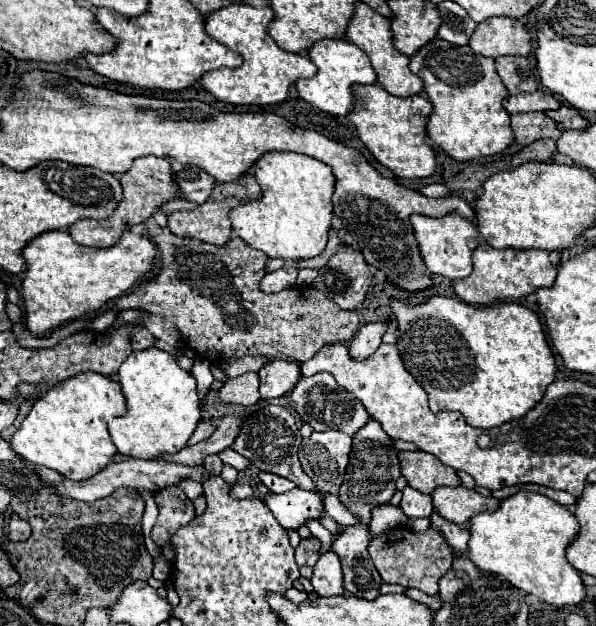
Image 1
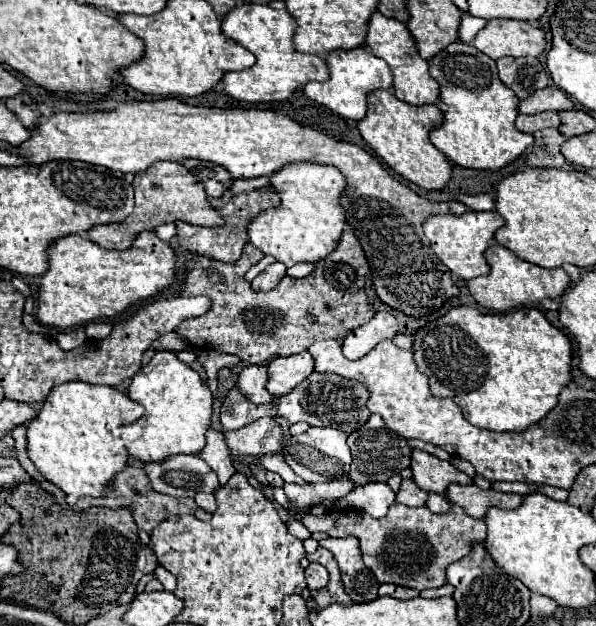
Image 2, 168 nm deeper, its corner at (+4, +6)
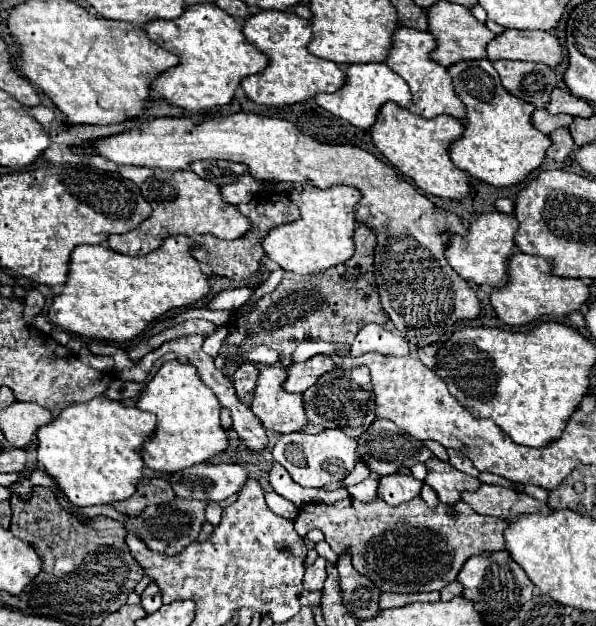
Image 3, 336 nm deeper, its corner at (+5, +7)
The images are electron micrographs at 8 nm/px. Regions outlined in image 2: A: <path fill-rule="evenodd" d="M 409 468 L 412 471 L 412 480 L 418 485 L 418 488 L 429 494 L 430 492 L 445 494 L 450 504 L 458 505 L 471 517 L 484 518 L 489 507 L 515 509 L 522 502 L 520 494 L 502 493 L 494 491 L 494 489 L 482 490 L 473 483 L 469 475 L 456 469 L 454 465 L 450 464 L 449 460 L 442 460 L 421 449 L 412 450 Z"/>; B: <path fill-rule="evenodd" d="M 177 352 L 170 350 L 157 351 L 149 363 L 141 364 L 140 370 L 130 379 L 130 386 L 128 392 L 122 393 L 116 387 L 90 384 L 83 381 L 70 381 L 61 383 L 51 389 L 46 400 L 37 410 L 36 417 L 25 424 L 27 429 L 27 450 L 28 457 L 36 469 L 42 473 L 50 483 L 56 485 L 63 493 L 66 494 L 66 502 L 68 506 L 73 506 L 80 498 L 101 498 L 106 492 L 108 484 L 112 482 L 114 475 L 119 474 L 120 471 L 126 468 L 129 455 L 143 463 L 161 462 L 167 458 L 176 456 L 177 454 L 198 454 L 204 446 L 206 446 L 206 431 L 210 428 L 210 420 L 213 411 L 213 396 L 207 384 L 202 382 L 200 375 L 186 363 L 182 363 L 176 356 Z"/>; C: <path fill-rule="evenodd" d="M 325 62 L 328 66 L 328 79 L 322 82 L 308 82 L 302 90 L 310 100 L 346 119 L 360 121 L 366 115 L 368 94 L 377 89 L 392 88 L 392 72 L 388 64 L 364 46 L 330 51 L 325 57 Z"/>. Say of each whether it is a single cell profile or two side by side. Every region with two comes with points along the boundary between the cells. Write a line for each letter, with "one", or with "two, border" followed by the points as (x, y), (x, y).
A: two, border (472, 481), (470, 484), (452, 482), (445, 489), (445, 493)
B: two, border (126, 394), (144, 409), (143, 413), (135, 420), (122, 424), (116, 430), (129, 454)
C: one

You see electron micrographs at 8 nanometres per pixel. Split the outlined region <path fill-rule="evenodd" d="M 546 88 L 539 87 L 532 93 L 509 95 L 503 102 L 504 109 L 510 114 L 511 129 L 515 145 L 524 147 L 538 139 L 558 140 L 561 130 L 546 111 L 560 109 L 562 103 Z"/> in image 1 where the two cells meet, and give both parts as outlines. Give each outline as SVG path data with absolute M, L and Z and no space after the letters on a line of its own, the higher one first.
M539 87L532 93L520 93L518 95L509 95L503 102L504 109L509 114L528 113L528 112L546 112L560 109L562 103L546 88Z
M545 112L513 113L510 114L510 118L515 137L514 144L520 147L547 137L558 140L561 136L556 122Z

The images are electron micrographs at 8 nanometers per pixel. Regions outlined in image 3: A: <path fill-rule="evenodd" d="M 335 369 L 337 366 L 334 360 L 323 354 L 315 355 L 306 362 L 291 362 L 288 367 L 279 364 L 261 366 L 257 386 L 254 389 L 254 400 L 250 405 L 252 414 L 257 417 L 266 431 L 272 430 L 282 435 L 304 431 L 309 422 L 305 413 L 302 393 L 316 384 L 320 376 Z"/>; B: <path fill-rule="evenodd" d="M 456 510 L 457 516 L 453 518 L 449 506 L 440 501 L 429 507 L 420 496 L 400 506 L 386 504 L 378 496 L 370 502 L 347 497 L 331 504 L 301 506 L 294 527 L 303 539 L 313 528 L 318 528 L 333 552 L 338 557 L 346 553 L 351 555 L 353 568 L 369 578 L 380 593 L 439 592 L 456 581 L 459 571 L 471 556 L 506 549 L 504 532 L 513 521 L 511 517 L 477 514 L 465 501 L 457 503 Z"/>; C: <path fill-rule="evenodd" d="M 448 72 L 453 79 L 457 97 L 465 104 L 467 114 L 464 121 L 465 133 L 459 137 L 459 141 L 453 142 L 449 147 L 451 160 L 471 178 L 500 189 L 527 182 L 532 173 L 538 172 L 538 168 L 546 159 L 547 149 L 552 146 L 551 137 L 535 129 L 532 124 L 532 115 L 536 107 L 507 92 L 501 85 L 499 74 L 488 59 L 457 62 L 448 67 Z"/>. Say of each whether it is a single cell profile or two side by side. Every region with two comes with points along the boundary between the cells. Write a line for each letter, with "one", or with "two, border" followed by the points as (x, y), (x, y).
A: two, border (286, 367), (287, 376), (282, 386), (287, 391), (301, 393)
B: one
C: one

